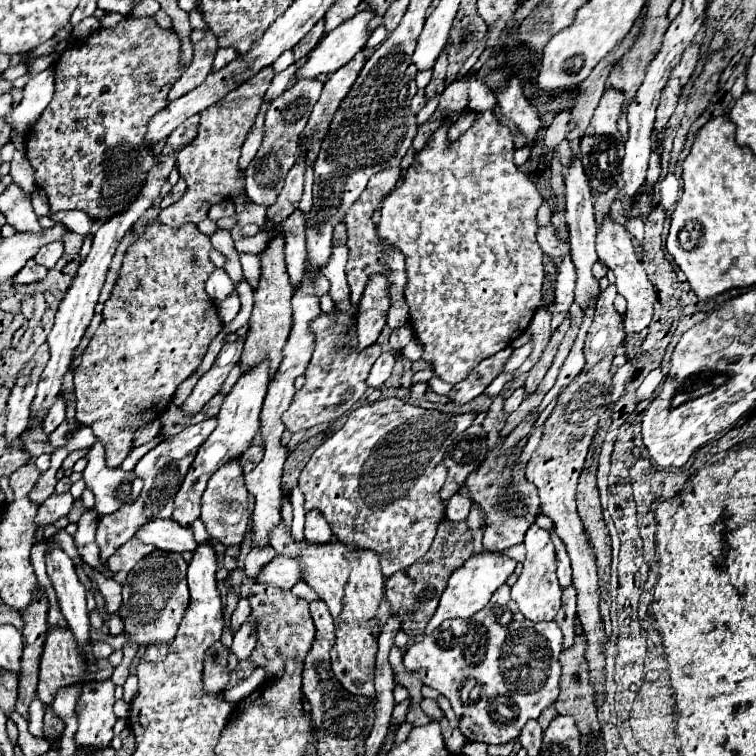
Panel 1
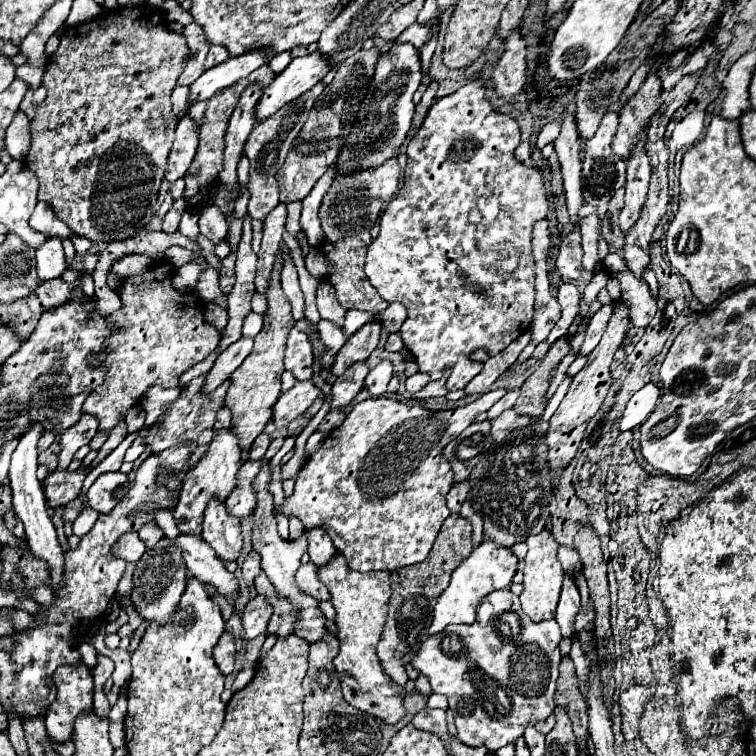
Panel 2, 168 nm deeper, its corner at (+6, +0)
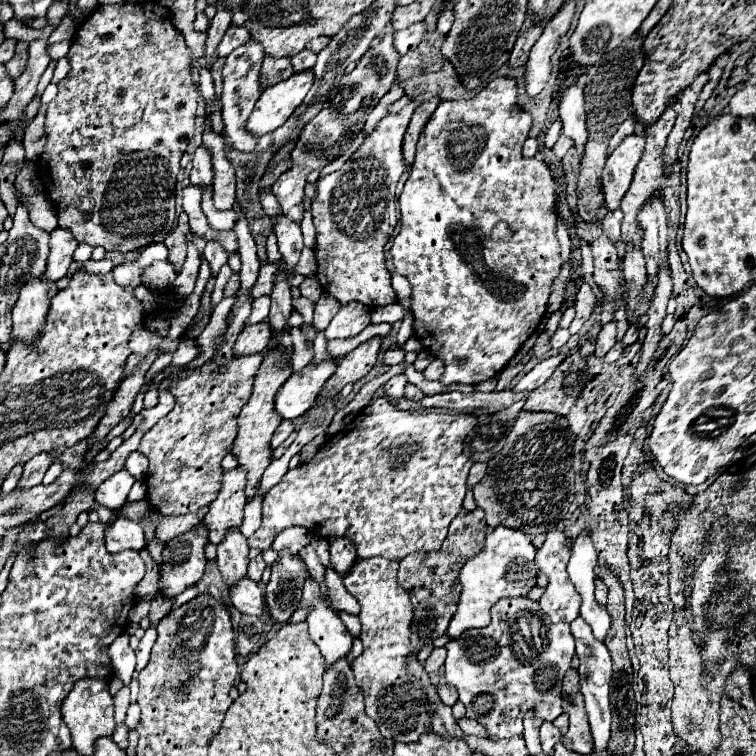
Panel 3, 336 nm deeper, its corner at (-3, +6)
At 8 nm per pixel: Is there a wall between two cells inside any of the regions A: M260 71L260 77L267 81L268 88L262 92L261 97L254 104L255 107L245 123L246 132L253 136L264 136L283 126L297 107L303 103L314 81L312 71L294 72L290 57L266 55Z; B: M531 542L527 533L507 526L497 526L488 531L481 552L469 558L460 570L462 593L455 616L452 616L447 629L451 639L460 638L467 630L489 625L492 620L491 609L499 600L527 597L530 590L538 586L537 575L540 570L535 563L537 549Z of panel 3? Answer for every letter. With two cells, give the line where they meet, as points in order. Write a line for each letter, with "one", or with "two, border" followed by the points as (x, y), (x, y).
A: two, border (294, 72), (286, 79), (268, 85)
B: one

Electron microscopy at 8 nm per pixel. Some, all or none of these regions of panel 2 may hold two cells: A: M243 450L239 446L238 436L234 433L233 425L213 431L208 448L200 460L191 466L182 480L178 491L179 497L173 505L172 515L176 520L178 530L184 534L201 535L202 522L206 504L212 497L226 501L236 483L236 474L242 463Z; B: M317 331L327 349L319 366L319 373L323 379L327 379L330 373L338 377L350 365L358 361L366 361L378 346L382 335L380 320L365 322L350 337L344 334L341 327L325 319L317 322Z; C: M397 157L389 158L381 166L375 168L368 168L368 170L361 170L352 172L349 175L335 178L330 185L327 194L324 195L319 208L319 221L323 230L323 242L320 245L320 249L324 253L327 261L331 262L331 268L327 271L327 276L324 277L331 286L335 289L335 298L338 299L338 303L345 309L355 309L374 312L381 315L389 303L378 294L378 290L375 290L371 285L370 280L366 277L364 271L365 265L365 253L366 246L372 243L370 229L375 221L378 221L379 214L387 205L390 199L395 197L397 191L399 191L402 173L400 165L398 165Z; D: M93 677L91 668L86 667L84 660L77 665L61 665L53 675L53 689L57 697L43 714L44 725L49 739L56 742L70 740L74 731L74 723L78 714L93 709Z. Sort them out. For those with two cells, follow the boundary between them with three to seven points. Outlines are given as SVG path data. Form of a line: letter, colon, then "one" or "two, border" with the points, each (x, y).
A: one
B: two, border (347, 337), (334, 357), (330, 366), (331, 372)
C: one
D: one

